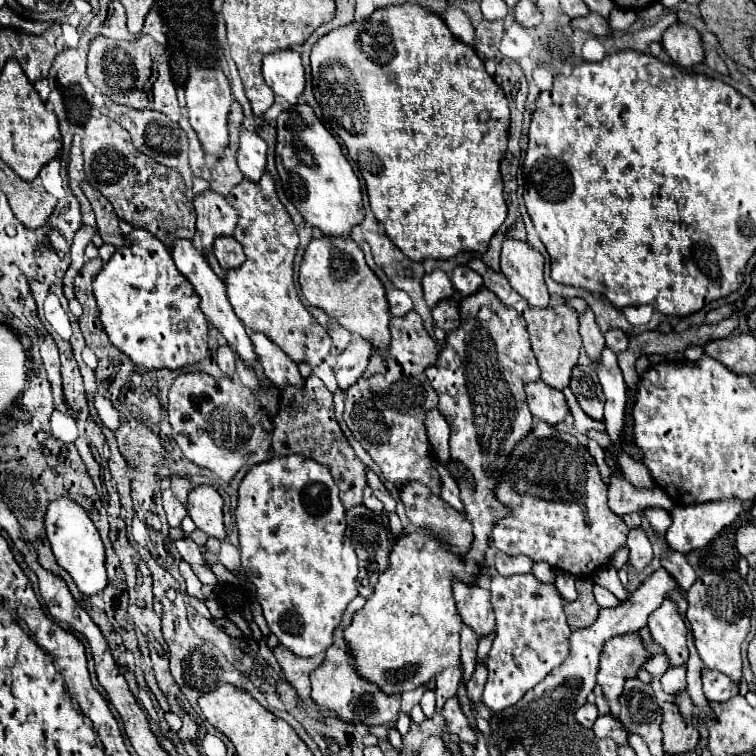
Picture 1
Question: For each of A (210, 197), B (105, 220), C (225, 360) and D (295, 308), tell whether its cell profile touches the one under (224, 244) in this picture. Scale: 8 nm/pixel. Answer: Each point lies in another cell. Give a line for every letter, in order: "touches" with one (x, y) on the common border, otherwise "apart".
A: touches (216, 237)
B: apart
C: apart
D: touches (243, 251)

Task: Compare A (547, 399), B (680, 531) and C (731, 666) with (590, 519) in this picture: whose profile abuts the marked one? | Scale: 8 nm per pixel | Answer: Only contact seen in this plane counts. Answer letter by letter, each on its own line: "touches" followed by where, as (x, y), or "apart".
A: touches (545, 422)
B: apart
C: apart

